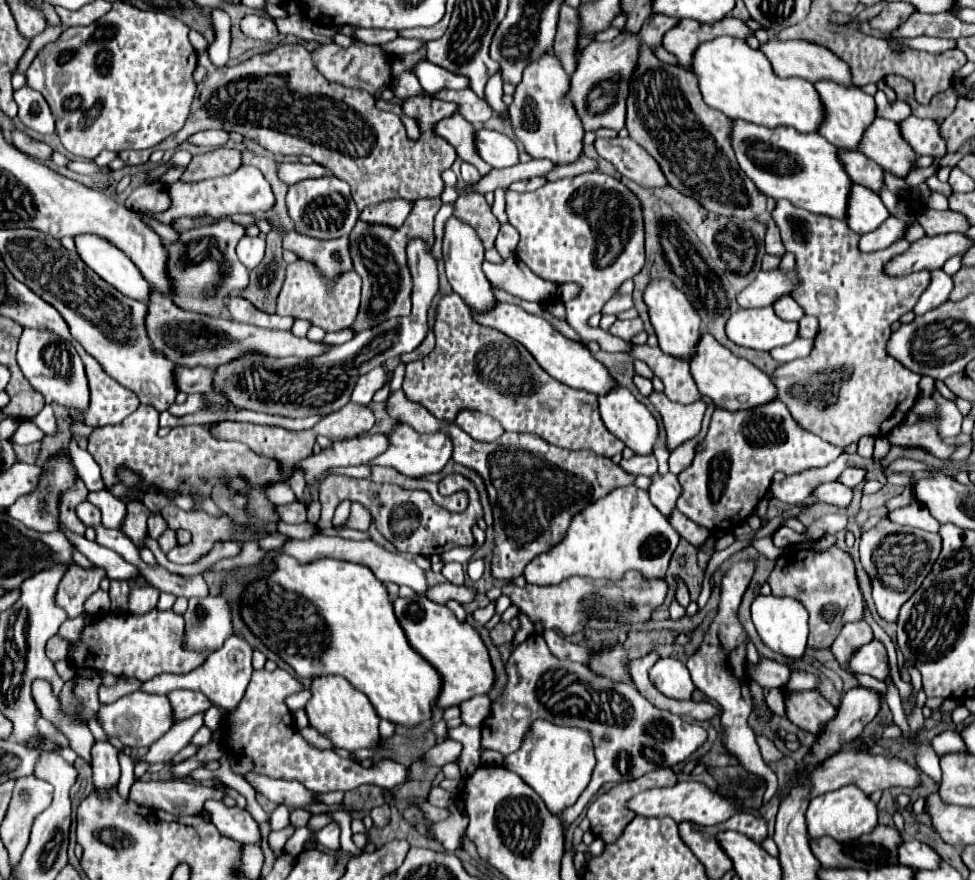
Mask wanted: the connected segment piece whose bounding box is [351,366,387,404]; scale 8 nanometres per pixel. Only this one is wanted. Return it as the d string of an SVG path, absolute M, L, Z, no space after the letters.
M379 366L361 375L361 378L355 382L355 388L351 392L351 402L357 402L357 404L369 404L377 390L387 384L387 376L385 376L385 370Z

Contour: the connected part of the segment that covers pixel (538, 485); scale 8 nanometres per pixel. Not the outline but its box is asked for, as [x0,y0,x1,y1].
[386,390,635,580]

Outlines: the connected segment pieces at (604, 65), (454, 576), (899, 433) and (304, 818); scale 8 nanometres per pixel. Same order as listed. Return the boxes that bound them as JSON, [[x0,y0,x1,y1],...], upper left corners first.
[[569,14,679,132],[441,562,465,586],[887,424,957,458],[290,808,313,827]]

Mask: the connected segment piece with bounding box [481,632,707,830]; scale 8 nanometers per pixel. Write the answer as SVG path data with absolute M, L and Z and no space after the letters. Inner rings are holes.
M537 632L529 634L529 638L513 650L507 662L507 674L509 682L503 694L495 700L491 714L481 724L483 748L501 752L503 756L517 752L537 718L545 718L553 724L585 728L593 736L597 766L593 770L589 786L583 790L577 802L565 808L561 814L565 830L583 812L593 794L605 782L635 780L647 772L675 766L691 756L707 740L705 728L689 724L665 710L653 708L637 692L637 688L633 688L633 684L613 684L609 680L601 680L601 676L593 676L585 664L555 658L549 652L543 636ZM517 706L525 706L529 710L529 716L515 720L513 710Z

